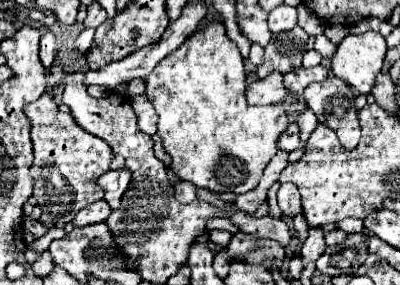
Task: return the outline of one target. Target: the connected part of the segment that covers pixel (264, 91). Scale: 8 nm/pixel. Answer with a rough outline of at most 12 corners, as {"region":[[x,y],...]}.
{"region":[[282,74],[246,86],[250,106],[280,104],[290,94]]}

